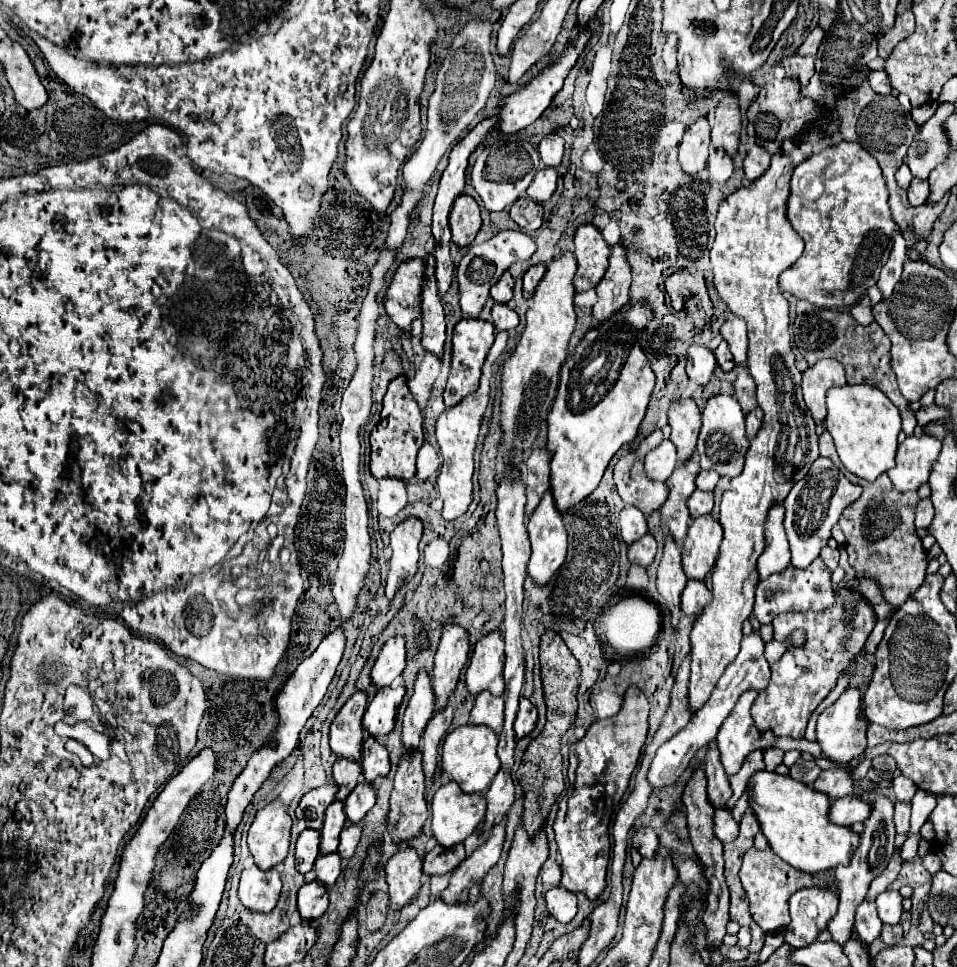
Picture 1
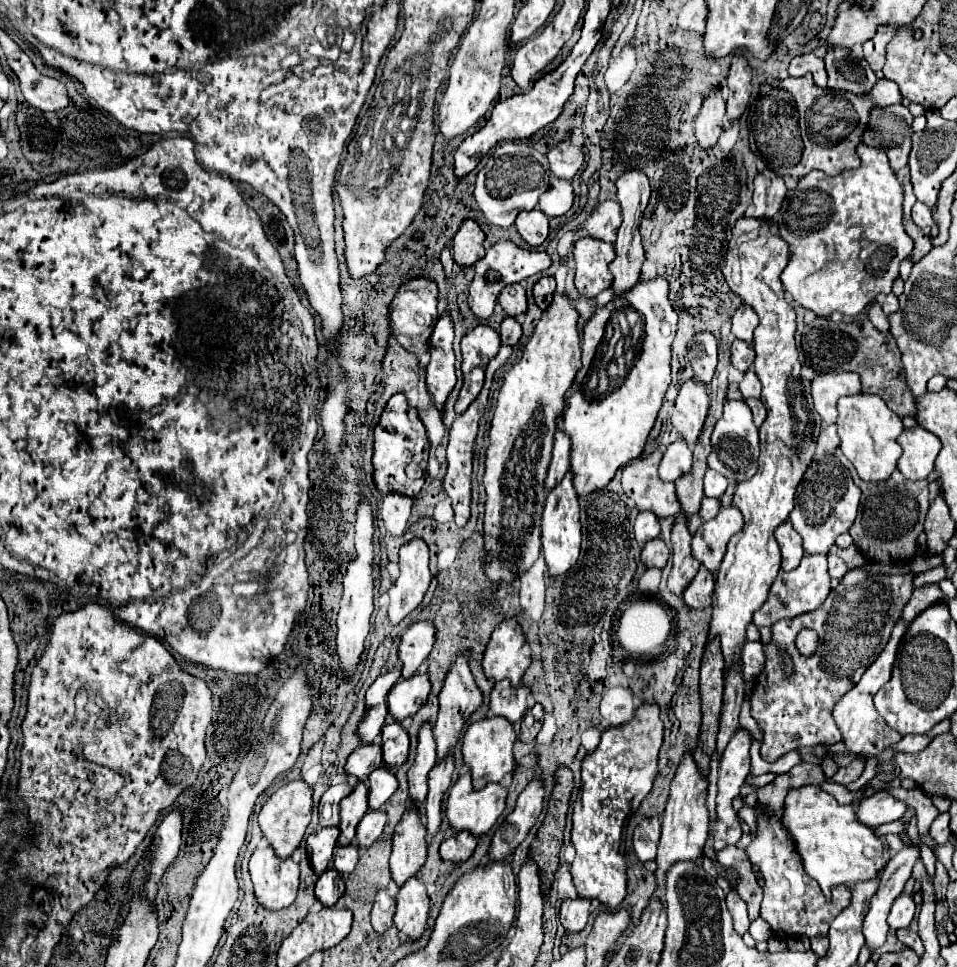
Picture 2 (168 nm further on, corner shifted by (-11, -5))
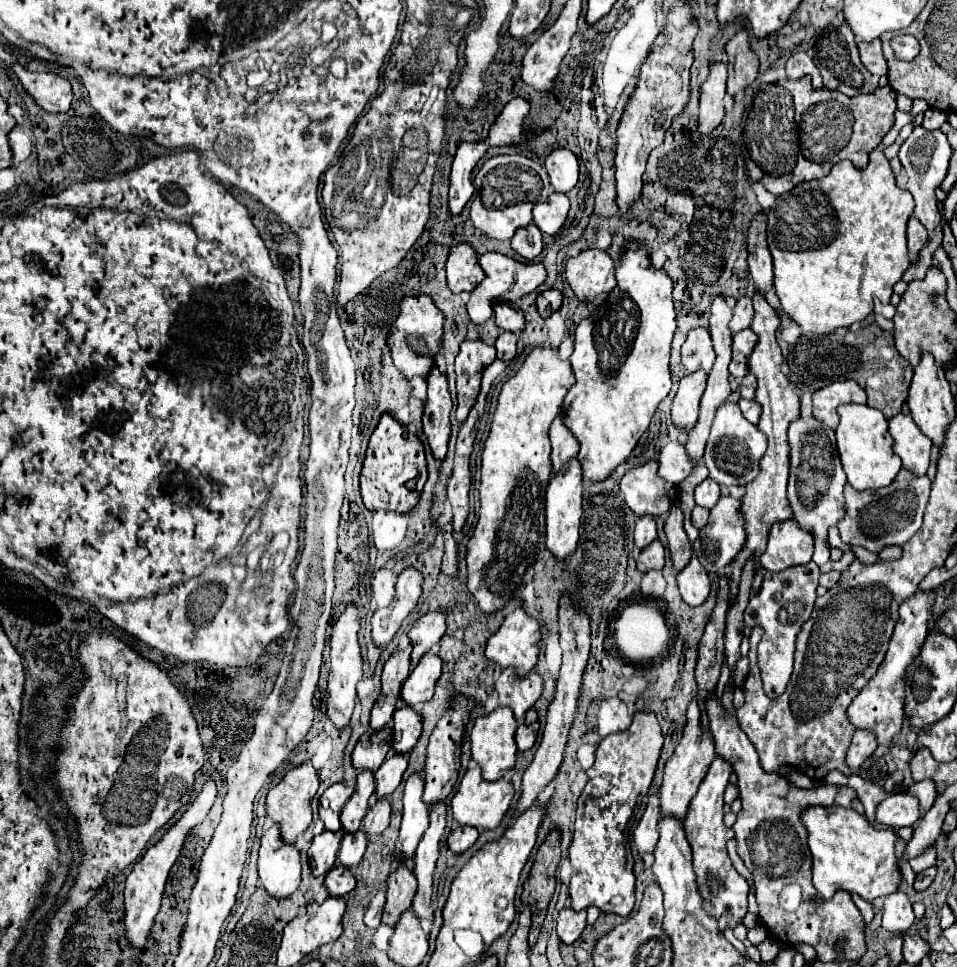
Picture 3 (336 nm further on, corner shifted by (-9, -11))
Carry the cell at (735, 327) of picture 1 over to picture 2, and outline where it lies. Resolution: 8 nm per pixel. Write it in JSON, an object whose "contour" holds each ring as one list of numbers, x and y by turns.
{"contour":[[742,304,734,316,732,316,732,334,738,338,738,340,744,340,748,344,752,344,752,334,754,334,754,328,758,326,758,316,756,312,752,310,752,306,746,306]]}

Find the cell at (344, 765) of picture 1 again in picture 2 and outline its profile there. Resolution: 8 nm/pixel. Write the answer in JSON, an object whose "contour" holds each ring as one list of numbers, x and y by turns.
{"contour":[[364,744,358,746,346,762,346,774,358,776,358,780,366,780,372,770,382,766,382,746,380,744]]}

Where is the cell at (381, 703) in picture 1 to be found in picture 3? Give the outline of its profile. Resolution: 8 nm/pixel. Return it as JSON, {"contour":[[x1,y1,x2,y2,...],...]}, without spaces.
{"contour":[[426,654,418,664,416,668,412,670,412,674,406,678,406,682,402,684,402,690,400,690,400,698,406,706,418,706,420,702,426,704,428,700,432,700,432,694,434,694,434,684,436,680,440,678,440,670,442,670,442,664,440,664,440,658,438,656,432,656,432,654]]}

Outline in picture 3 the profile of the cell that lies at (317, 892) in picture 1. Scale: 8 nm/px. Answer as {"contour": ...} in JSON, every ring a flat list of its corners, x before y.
{"contour":[[334,866,328,874,326,874,326,880,324,880,324,886,328,890,330,896,334,898,342,898,346,896,348,892,352,892,352,888,356,886,354,884,354,876,348,868,344,866]]}

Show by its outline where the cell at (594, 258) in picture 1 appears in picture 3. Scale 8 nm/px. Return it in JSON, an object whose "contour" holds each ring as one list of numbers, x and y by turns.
{"contour":[[598,248,582,250,578,256,568,258,568,262,566,262,566,280,568,280,570,288,574,290,574,294,578,296,578,300,582,304,598,306,598,304,602,304,608,298,608,294,616,286,614,262,612,262,612,258,604,250,598,250]]}

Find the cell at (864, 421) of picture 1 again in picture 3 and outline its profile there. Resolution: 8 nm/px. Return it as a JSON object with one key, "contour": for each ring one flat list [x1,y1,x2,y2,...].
{"contour":[[844,404,838,408,838,416,840,424,836,428,836,444,848,482,858,490,878,490,888,486,902,468,902,462,900,456,892,452,892,436,888,432,886,416,866,404]]}

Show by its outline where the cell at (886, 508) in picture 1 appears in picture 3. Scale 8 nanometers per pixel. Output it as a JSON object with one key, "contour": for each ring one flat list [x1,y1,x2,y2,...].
{"contour":[[900,470,894,482,880,490,862,490,858,492,850,484,844,486,846,496,846,516,838,524,844,544,864,546,866,550,878,554,890,544,904,544,910,540,922,526,922,516,928,504,930,480,928,476,912,476,908,470]]}

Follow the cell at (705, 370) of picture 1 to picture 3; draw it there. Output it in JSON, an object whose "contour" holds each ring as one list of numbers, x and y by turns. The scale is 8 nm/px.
{"contour":[[694,328,688,332,688,338,682,346,682,366,688,374,696,370,710,372,714,364,714,348,710,332,706,328]]}

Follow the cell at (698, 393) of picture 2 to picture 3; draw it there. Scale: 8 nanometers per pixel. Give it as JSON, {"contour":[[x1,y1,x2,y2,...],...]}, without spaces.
{"contour":[[694,372,680,380,678,394,672,402,672,422,676,426,684,430,694,428,704,388,706,388,706,372]]}

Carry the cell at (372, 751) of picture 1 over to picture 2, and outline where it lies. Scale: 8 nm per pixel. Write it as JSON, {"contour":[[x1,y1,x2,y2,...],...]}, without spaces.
{"contour":[[390,722,382,728,382,750,386,766,394,768,406,762,410,750,410,738,400,722]]}

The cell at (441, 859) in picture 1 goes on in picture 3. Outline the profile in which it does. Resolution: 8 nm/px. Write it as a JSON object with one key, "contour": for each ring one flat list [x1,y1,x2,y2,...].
{"contour":[[460,826,456,828,450,836,448,836,448,848,454,852,454,854,462,854,466,852,474,842,478,840,478,830,476,828,468,828,468,826]]}

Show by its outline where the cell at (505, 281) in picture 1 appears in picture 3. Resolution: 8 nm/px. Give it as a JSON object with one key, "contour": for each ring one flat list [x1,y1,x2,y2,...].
{"contour":[[500,302,494,308,494,316,496,316,496,326,508,332,518,334,524,328,524,312,520,312,514,304,510,302]]}

